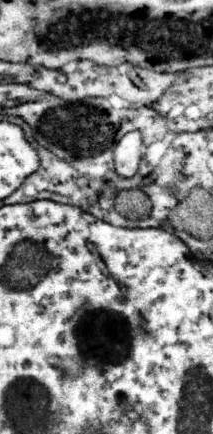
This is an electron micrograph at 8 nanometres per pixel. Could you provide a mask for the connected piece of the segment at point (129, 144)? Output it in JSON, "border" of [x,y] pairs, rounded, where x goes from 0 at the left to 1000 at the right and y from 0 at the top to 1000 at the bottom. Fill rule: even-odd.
{"border":[[[634,302],[596,306],[540,334],[540,353],[531,353],[531,389],[540,389],[540,399],[568,403],[568,408],[624,408],[643,399],[653,376],[662,376],[662,353],[671,353],[662,311],[634,306]]]}

